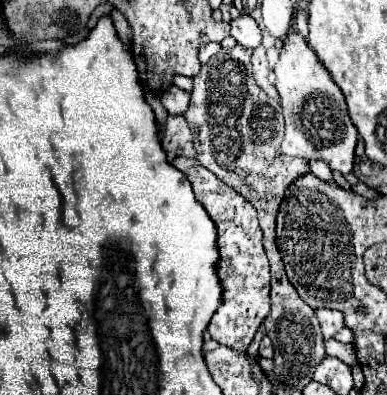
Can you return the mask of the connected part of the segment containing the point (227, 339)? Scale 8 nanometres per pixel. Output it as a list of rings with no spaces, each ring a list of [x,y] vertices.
[[[176,157],[172,165],[188,177],[196,193],[196,199],[204,205],[204,209],[208,211],[218,229],[220,259],[216,271],[224,293],[222,293],[222,305],[214,313],[208,331],[218,343],[234,347],[238,351],[246,351],[256,329],[270,313],[270,263],[262,245],[262,229],[258,225],[258,213],[246,201],[246,197],[242,197],[238,191],[218,181],[218,177],[214,177],[214,173],[202,167],[196,159]]]

